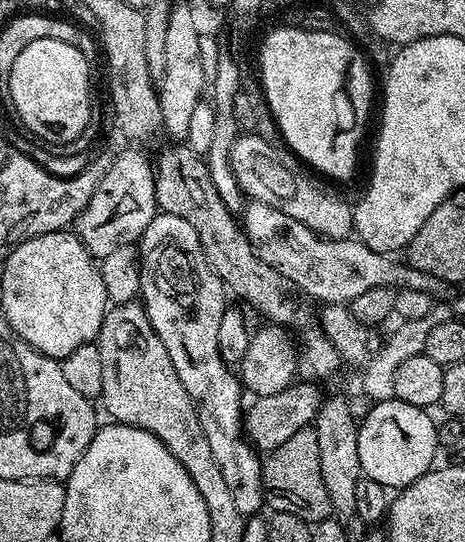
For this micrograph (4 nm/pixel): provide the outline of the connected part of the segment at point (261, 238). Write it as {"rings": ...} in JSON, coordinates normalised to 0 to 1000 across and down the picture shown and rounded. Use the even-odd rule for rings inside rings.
{"rings":[[[535,373],[523,384],[523,426],[527,441],[553,463],[553,472],[591,491],[609,513],[626,513],[643,535],[652,535],[675,555],[692,563],[748,563],[751,555],[772,550],[772,542],[806,528],[873,531],[920,539],[931,550],[946,548],[953,518],[899,494],[886,494],[877,483],[862,487],[843,470],[802,465],[766,439],[703,443],[682,428],[671,428],[652,410],[634,410],[617,395],[591,387],[572,376]]]}

